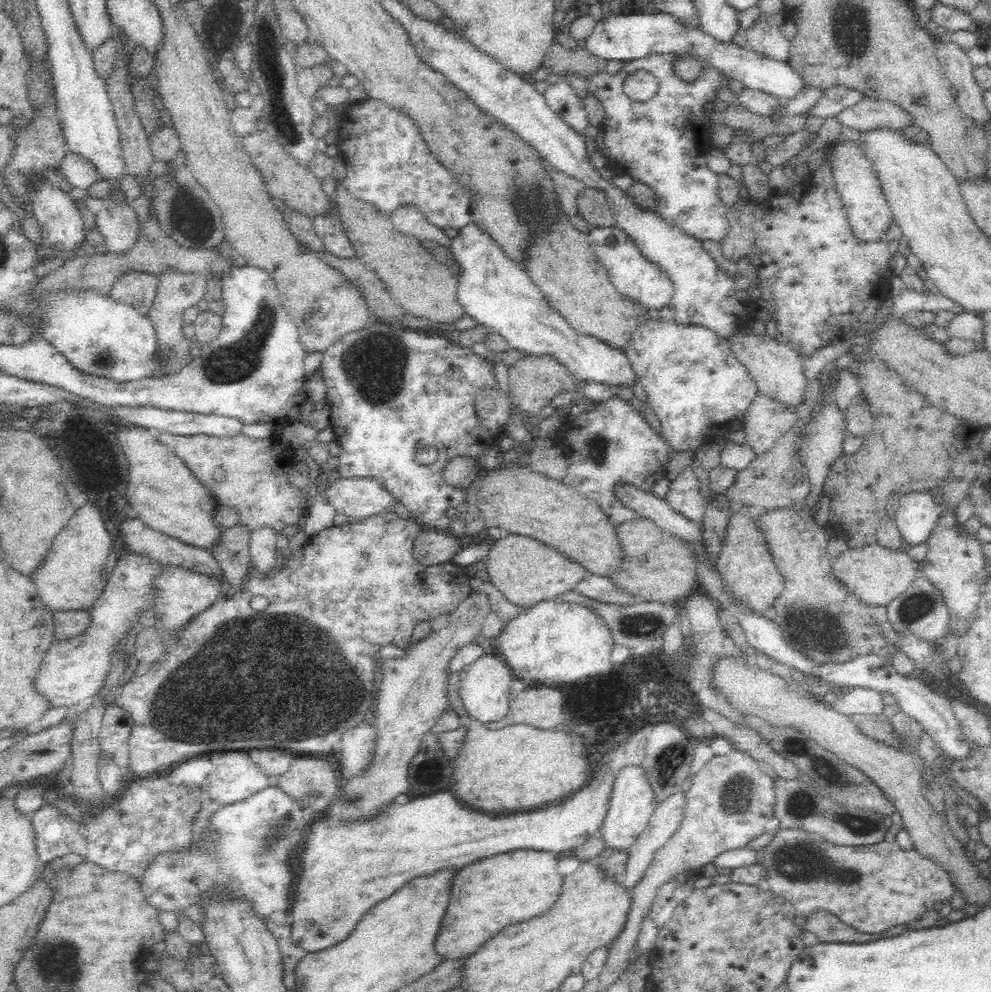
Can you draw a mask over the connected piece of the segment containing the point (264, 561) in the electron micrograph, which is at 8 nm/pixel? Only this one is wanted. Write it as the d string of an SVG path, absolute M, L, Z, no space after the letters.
M262 524L252 526L248 530L248 547L253 565L253 572L266 574L275 568L277 561L274 559L277 550L277 530Z

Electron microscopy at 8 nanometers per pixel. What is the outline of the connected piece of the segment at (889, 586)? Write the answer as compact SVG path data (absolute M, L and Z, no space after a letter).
M878 544L848 547L831 559L832 572L856 600L856 603L870 606L886 606L898 594L902 594L912 578L921 573L921 565L912 561L904 549L890 549Z

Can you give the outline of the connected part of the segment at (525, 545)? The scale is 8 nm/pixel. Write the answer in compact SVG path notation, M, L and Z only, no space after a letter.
M504 533L496 540L486 558L489 582L494 584L502 594L515 605L528 609L542 601L556 598L559 594L572 591L572 588L588 574L588 570L579 562L570 560L556 549L530 536Z

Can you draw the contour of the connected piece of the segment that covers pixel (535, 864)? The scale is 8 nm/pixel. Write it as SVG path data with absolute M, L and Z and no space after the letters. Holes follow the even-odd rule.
M516 850L478 859L460 868L452 888L436 950L446 959L468 958L486 940L514 922L526 922L544 914L562 896L564 876L558 872L558 857L550 852ZM474 950L474 952L472 952Z

